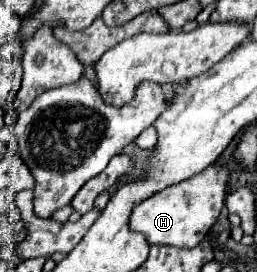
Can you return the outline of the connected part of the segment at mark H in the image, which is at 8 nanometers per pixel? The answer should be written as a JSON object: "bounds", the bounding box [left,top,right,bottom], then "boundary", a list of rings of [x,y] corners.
{"bounds":[130,163,230,247],"boundary":[[[214,163],[212,167],[204,169],[200,175],[194,175],[184,183],[166,187],[156,197],[150,197],[138,207],[134,207],[130,215],[130,227],[134,231],[144,233],[148,237],[148,243],[196,247],[196,243],[200,243],[200,239],[206,237],[206,233],[216,223],[222,211],[228,191],[228,179],[230,179],[230,169],[224,163]]]}

